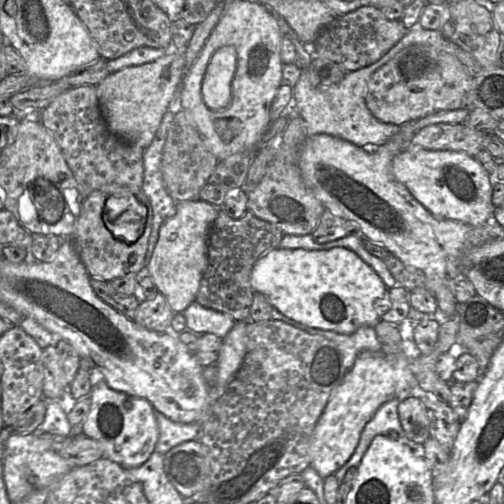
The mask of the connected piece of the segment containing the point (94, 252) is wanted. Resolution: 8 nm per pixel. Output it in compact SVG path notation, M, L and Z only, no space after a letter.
M108 185L93 191L84 198L80 214L76 219L74 232L70 238L90 277L99 278L107 282L121 278L129 273L138 274L141 272L145 267L145 256L152 230L153 211L149 199L142 189L135 193L136 198L143 205L145 204L147 208L145 229L141 237L136 242L127 244L116 239L106 228L102 218L105 202L114 192L120 191L129 190L118 185Z

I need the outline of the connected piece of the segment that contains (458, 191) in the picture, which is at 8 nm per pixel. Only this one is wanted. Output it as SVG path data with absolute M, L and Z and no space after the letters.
M409 147L393 158L391 167L394 177L435 217L471 226L481 226L492 220L493 184L474 157L459 151Z

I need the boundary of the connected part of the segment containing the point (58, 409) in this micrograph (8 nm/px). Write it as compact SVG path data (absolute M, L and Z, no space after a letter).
M69 391L61 400L47 400L45 419L37 428L35 434L55 433L70 436L72 425L68 421L67 413L72 408L72 402L76 401Z

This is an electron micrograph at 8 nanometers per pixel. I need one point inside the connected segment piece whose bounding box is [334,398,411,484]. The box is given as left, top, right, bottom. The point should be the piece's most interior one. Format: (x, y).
(385, 419)

